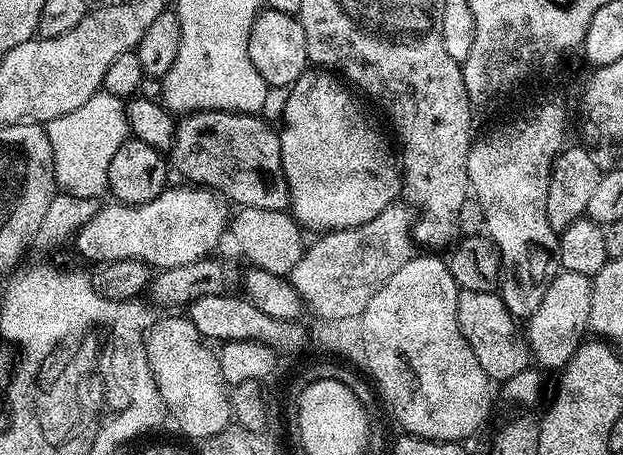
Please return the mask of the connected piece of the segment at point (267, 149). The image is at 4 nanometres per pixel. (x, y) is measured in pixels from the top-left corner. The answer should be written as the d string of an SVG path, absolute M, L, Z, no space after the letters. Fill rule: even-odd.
M190 112L177 120L177 129L171 149L171 168L182 176L182 181L193 186L208 188L226 201L243 208L286 211L290 207L289 187L283 174L281 137L262 117L247 112Z

